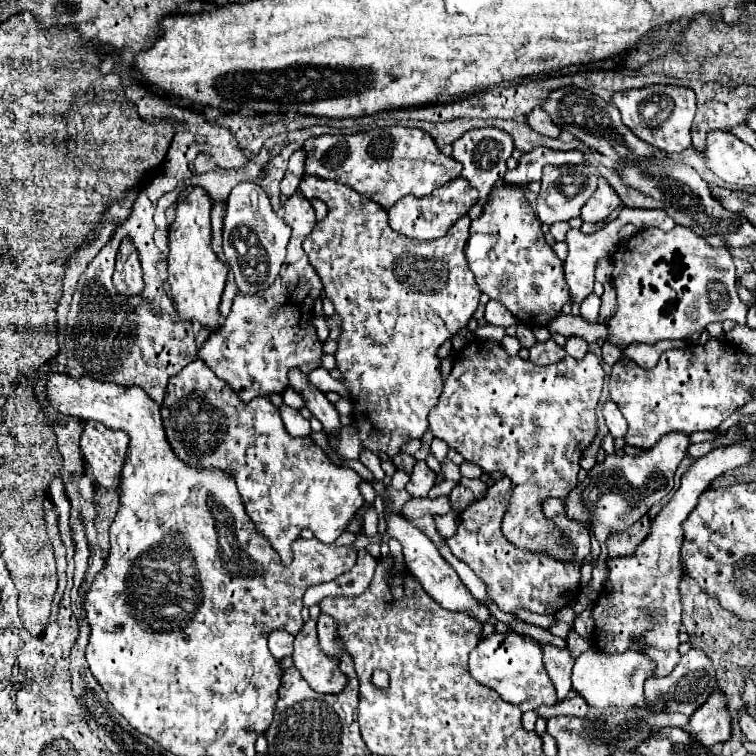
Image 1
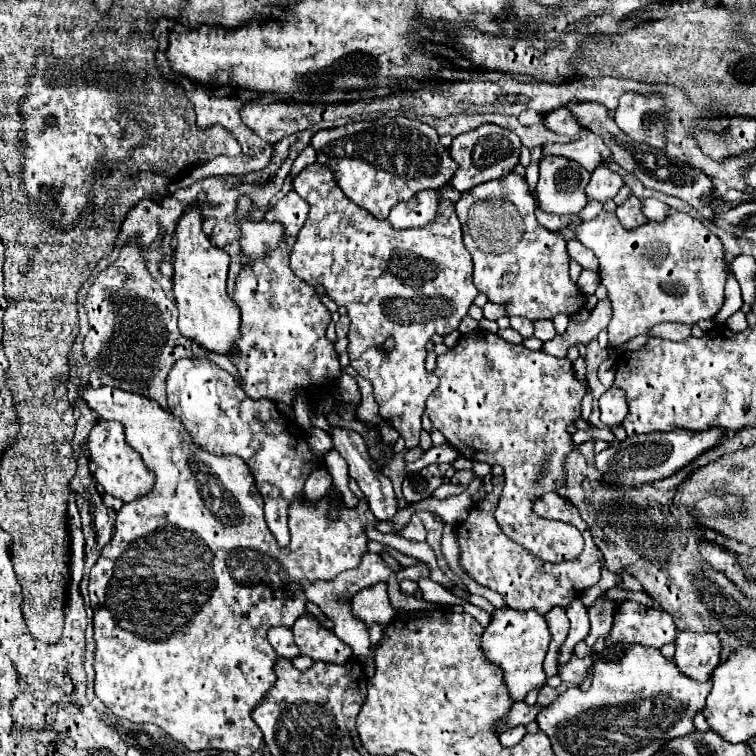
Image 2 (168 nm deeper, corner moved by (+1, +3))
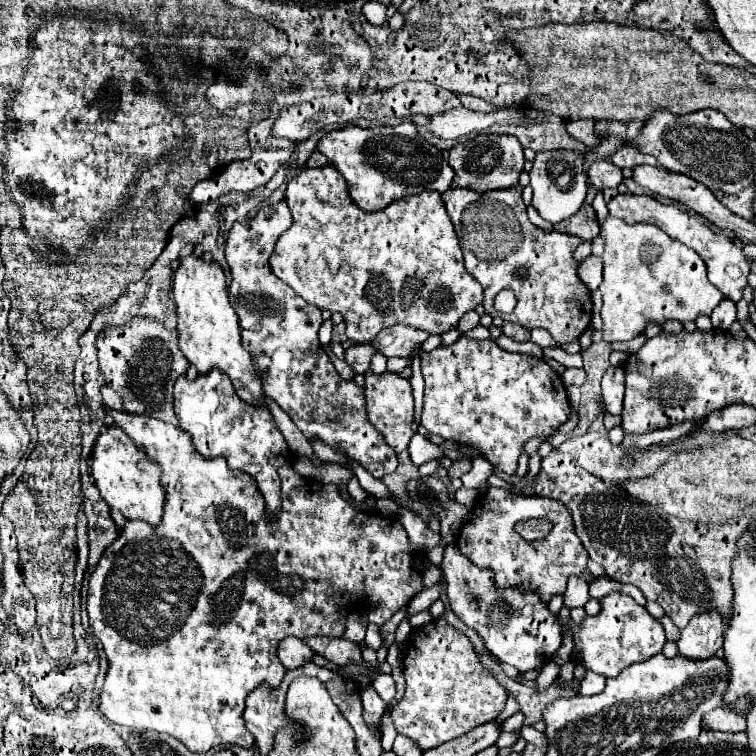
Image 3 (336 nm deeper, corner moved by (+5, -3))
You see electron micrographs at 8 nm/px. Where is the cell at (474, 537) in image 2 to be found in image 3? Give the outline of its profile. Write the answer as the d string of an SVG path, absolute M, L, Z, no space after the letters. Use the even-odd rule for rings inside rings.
M489 488L479 502L475 504L473 518L465 524L457 536L457 546L461 552L481 568L491 568L495 572L495 582L501 588L509 586L525 586L535 590L543 602L549 602L555 594L565 592L565 582L569 574L585 574L591 580L591 572L587 570L587 550L573 530L573 522L569 518L569 510L565 510L563 502L541 496L513 496L505 488ZM529 518L549 518L553 530L543 540L527 542L515 530L515 522Z

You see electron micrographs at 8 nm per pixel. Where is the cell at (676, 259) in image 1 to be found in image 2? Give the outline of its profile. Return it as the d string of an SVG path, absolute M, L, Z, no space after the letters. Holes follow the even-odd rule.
M601 212L595 220L585 224L569 224L569 230L575 232L575 238L591 248L599 256L599 276L601 284L605 284L609 298L613 302L613 318L607 326L609 344L619 348L627 340L635 336L649 334L649 330L657 324L665 322L683 322L697 324L699 320L713 320L725 302L725 278L727 278L727 262L725 248L721 240L709 232L709 228L691 218L685 212L673 212L665 222L647 222L639 228L625 230L617 222L615 214Z

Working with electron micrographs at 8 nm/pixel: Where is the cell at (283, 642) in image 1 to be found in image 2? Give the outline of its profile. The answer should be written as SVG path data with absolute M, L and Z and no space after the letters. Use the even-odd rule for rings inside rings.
M273 626L273 628L269 628L267 638L269 638L269 644L273 646L273 650L277 652L277 656L281 656L281 658L295 658L297 654L301 654L297 644L293 644L291 628Z

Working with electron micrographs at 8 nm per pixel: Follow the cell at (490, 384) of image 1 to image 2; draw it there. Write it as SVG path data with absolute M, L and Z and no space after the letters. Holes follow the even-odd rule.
M475 330L459 338L459 342L437 358L439 388L427 398L425 414L447 442L465 458L485 464L499 464L505 470L505 492L501 492L495 510L497 524L505 536L545 562L569 562L583 552L583 536L577 528L539 518L533 514L533 502L547 492L559 492L565 486L565 460L575 450L567 428L581 416L581 400L589 390L587 380L579 380L569 358L553 358L545 352L531 352L523 344L515 346L497 334Z

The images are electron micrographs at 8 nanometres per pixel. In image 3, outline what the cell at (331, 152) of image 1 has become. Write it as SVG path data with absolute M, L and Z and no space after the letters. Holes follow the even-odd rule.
M409 122L381 128L349 126L335 130L321 138L317 150L345 176L353 202L367 212L377 212L397 198L421 194L423 190L447 190L453 180L453 170L441 150L425 142Z

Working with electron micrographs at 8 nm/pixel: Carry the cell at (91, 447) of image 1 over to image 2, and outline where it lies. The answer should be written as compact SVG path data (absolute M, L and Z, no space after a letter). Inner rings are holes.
M97 420L93 430L89 432L87 448L93 462L93 476L107 494L117 496L123 502L131 502L137 496L143 496L149 488L153 488L153 476L149 476L149 470L145 468L141 456L137 456L137 452L127 444L123 426L119 422Z

